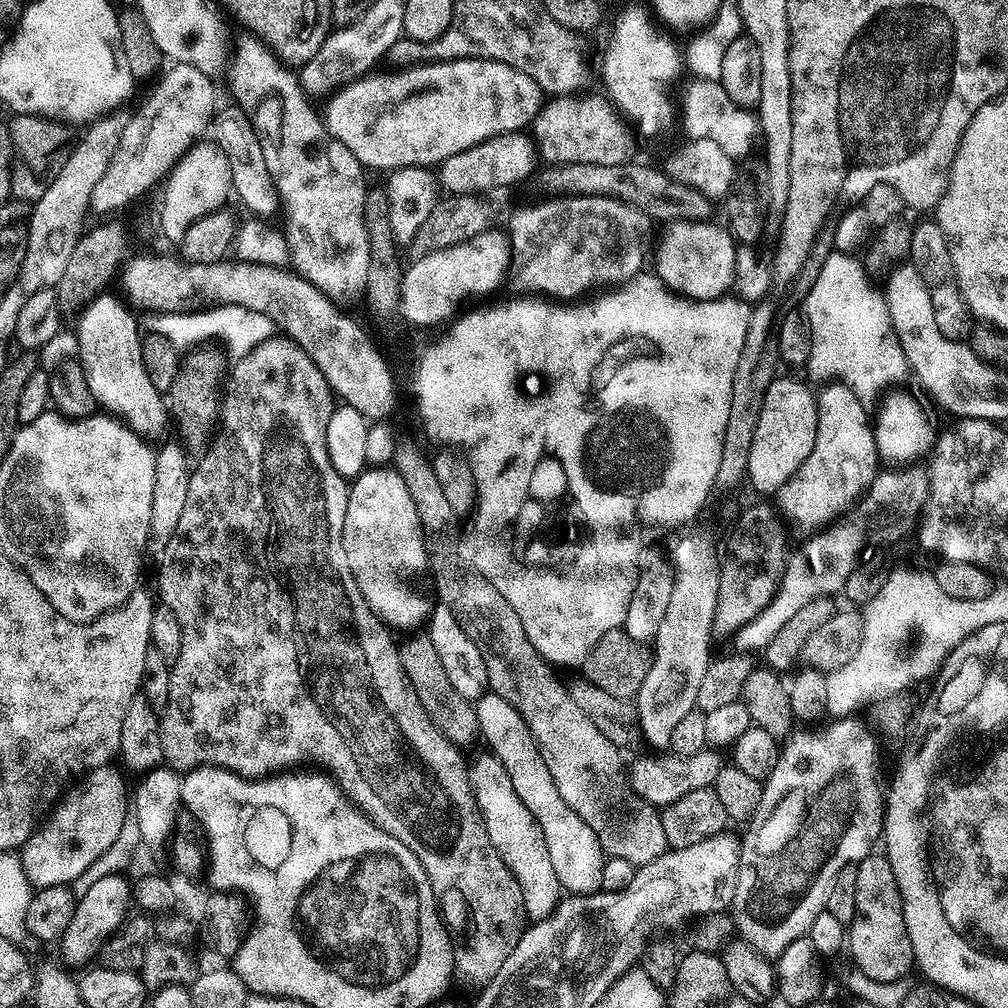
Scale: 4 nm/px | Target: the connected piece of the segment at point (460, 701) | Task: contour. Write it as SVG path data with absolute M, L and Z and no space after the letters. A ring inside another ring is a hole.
M416 635L420 636L399 645L402 670L406 678L410 678L414 686L414 694L418 694L418 702L422 702L426 714L430 714L434 726L438 726L438 730L442 730L446 739L457 748L468 750L475 740L481 739L478 714L473 701L462 698L462 694L454 690L450 678L446 678L446 669L442 667L442 661L438 659L438 650L434 650L434 642L430 642L428 635Z

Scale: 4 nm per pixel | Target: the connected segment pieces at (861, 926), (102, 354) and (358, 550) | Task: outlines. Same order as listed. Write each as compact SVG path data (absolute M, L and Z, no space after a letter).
M869 854L865 860L856 865L858 882L854 894L856 917L847 929L847 951L852 951L855 971L874 978L879 984L895 985L908 971L913 971L914 961L910 934L906 930L904 903L894 878L887 855Z
M109 294L97 295L96 299L90 301L90 303L87 304L79 313L78 319L80 319L80 325L78 325L76 328L76 344L78 347L80 347L78 359L80 365L86 370L86 382L90 382L90 390L94 394L97 405L99 405L99 407L103 409L105 413L115 416L117 420L124 421L124 423L127 424L128 427L131 428L137 436L141 438L151 438L150 436L156 436L159 434L160 431L163 430L164 423L169 423L170 412L169 409L166 407L165 397L154 386L154 382L150 382L150 374L146 374L146 366L142 366L142 346L140 345L142 332L141 329L138 327L137 318L135 320L135 318L132 317L132 315L134 315L133 309L129 307L129 305L125 303L123 299L120 299L121 301L115 300L114 297L108 295Z
M368 466L351 481L342 546L362 598L389 629L421 627L427 621L434 607L433 597L412 585L415 576L428 572L424 531L420 529L414 498L410 498L410 490L406 490L406 482L395 467Z

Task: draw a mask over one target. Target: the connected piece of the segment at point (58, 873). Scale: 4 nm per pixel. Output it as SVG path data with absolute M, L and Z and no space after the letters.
M103 764L101 768L93 768L83 778L77 779L24 843L19 858L33 889L71 885L71 880L85 875L91 864L113 845L130 807L130 784L128 788L124 781L125 773L117 768L112 764Z

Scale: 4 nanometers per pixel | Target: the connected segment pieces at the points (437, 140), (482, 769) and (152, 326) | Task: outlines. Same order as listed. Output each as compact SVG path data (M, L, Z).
M437 60L435 62L404 66L399 70L392 71L396 72L380 72L377 76L365 74L360 79L344 85L343 88L331 93L330 99L327 101L327 103L329 102L328 109L323 109L322 112L322 119L328 126L328 133L334 138L338 138L338 142L342 142L342 146L346 146L346 150L350 150L350 154L354 154L354 158L358 158L358 162L368 170L372 170L372 168L394 170L403 167L406 163L439 165L440 161L450 158L450 154L458 154L486 137L502 132L527 129L546 103L546 93L540 88L540 84L535 78L506 62L498 62L497 60Z
M483 755L476 761L471 761L468 776L472 780L472 793L484 819L486 834L490 834L494 850L498 850L502 862L506 862L510 874L518 882L518 890L522 890L525 917L532 922L545 920L560 904L562 889L558 874L554 874L554 866L550 863L546 838L542 838L542 826L538 826L534 814L530 814L530 810L526 810L522 803L522 798L518 798L510 783L510 774L506 774L506 766L502 766L496 756Z
M217 305L198 312L145 313L142 318L143 329L149 333L162 334L169 338L178 350L197 347L207 338L218 338L225 342L233 356L241 356L256 348L272 334L272 323L264 315L246 307L236 305Z

